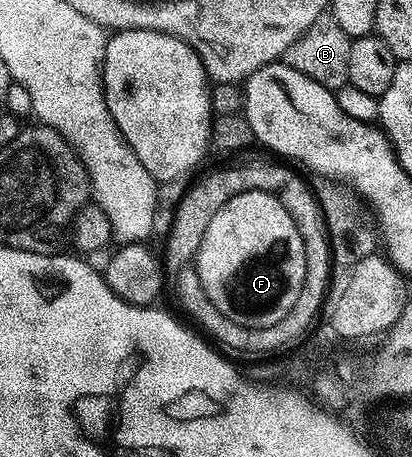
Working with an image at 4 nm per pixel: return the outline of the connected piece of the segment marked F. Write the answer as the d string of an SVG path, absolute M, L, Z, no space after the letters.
M252 190L236 194L213 215L204 231L203 241L200 242L196 267L200 286L204 286L204 294L212 298L212 306L216 306L220 314L249 328L272 326L280 322L280 318L284 318L292 306L296 306L296 298L300 298L306 277L304 242L300 238L300 230L296 230L296 222L292 222L292 214L284 210L277 195Z

